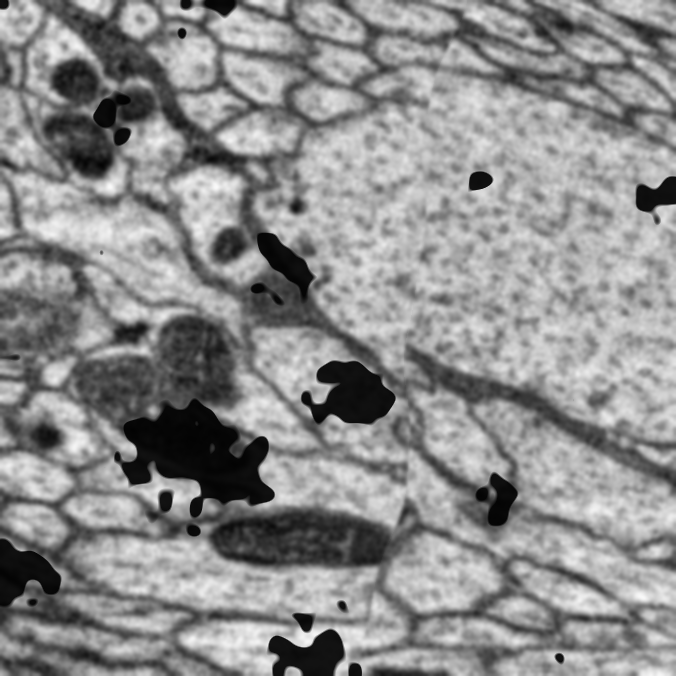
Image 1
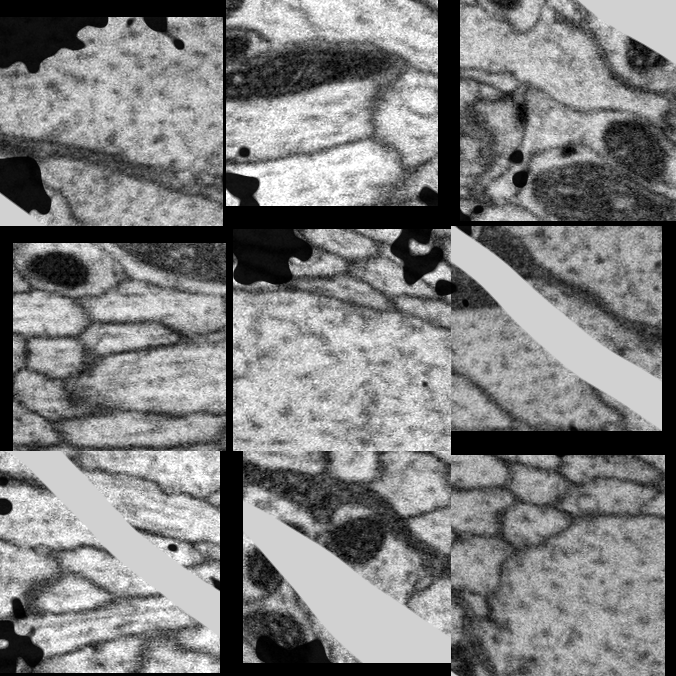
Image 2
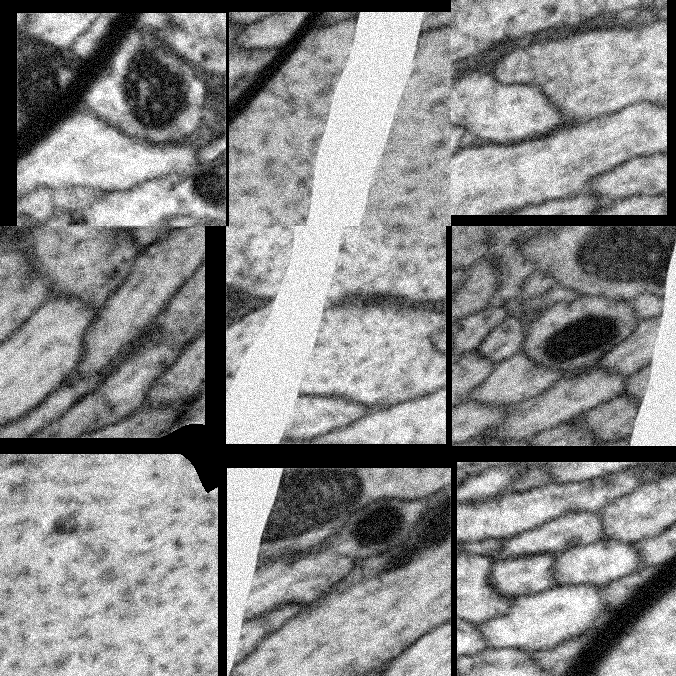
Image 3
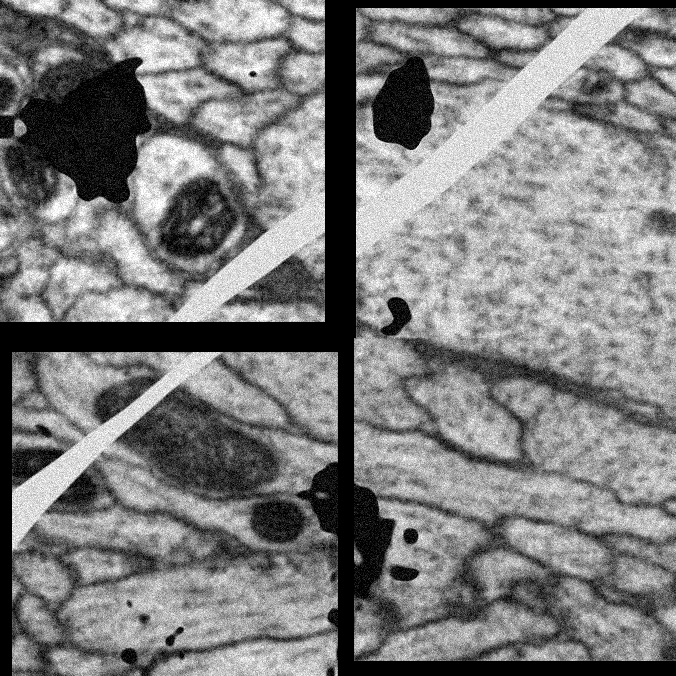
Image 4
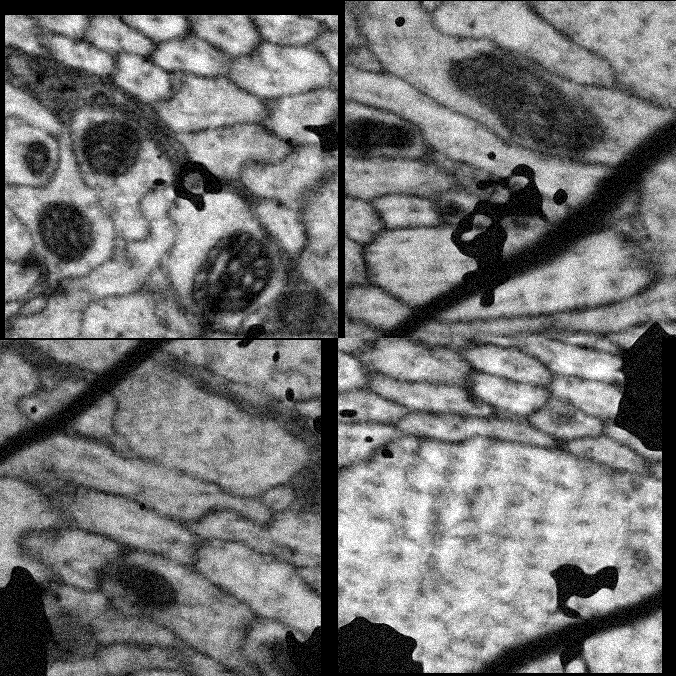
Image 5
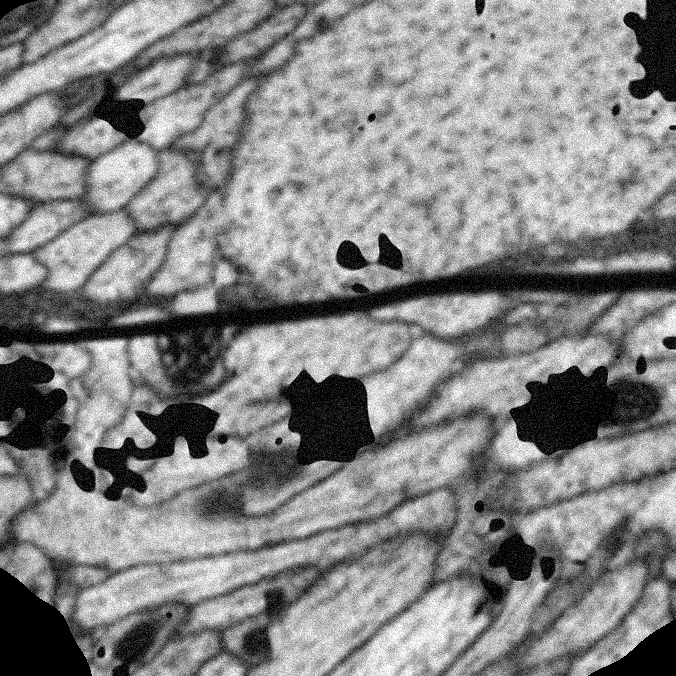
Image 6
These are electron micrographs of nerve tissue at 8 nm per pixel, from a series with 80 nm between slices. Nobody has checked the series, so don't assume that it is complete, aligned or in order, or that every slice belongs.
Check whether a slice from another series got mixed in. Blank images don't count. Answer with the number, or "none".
none

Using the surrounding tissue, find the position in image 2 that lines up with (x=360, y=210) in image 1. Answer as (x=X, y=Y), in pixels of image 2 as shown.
(x=564, y=626)

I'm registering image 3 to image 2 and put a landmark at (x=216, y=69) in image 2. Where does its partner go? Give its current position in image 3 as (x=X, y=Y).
(x=157, y=588)

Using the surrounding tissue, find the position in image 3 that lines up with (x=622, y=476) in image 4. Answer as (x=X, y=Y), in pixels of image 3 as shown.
(x=645, y=87)

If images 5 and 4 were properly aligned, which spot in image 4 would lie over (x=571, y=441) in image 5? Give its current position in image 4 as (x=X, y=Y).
(x=603, y=109)

